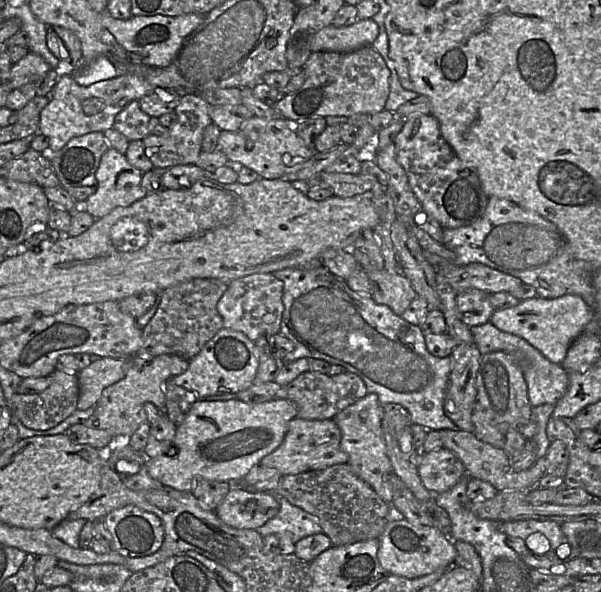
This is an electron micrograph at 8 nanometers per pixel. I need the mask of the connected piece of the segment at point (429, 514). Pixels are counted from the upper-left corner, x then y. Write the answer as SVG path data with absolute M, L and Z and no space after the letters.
M395 473L390 477L393 490L393 505L409 522L433 527L450 537L451 521L447 512L436 503L417 499Z

